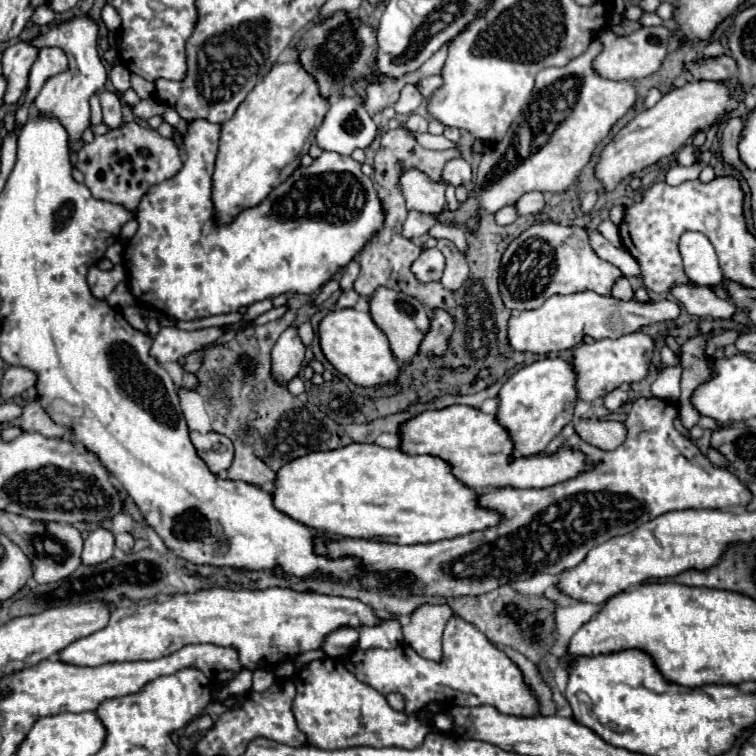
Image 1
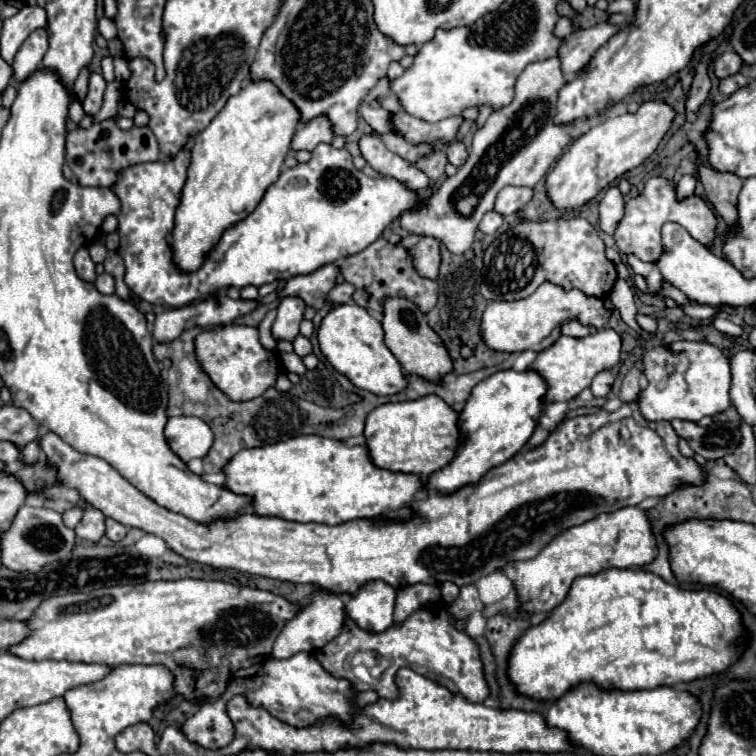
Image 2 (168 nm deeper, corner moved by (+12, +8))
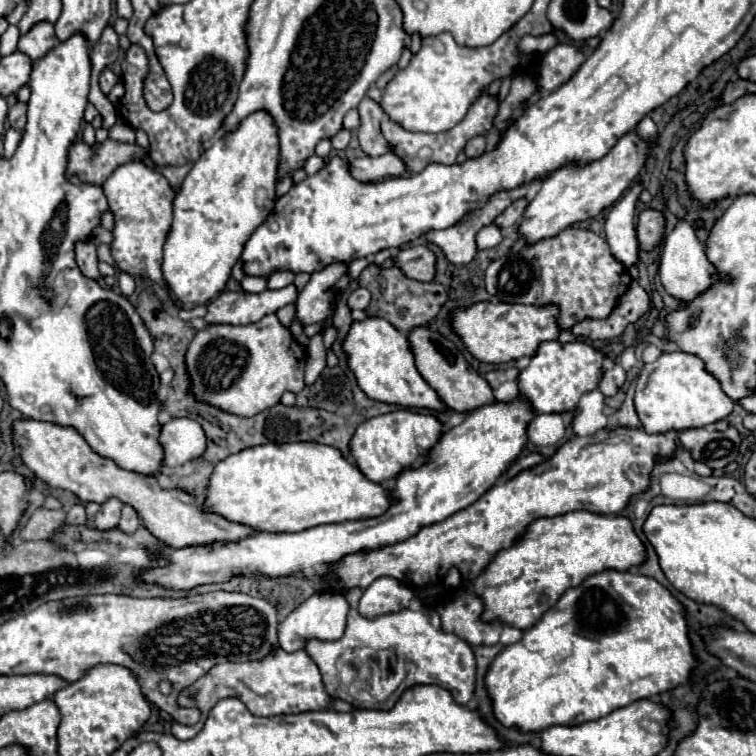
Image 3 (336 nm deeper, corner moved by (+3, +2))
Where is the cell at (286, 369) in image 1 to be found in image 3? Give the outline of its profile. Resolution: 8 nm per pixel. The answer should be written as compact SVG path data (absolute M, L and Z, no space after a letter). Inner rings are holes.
M331 264L321 272L315 272L295 300L295 320L301 326L321 322L331 312L333 290L343 292L347 286L347 264Z

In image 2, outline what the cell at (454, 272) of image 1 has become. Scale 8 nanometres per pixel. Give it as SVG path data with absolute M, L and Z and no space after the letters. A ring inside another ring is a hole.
M422 236L418 244L412 246L410 256L412 256L412 266L420 276L436 280L438 266L440 266L440 250L436 238Z

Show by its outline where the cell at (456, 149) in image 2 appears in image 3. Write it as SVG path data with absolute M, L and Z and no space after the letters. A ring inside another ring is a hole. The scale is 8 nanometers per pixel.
M483 136L471 138L465 146L465 154L467 154L467 158L479 158L481 154L485 154L485 138Z

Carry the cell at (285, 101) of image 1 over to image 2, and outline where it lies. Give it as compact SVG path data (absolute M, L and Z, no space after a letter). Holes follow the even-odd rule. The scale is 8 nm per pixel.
M250 82L240 90L240 94L232 96L232 100L228 100L228 104L216 114L212 124L204 128L200 136L196 136L190 150L192 160L188 166L188 178L182 188L180 204L176 208L170 242L172 262L180 272L188 274L200 270L222 234L236 222L244 220L250 212L254 212L268 186L278 180L280 166L288 156L290 140L298 128L298 122L300 114L296 112L296 108L292 108L292 104L288 104L288 100L284 100L284 96L280 96L280 92L276 92L274 84Z

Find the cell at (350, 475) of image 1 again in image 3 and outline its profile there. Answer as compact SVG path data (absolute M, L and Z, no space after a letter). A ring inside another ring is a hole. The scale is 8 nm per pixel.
M297 442L297 444L263 444L241 450L225 460L221 460L211 476L209 494L205 504L209 510L219 512L231 522L247 524L257 532L303 532L321 524L337 524L349 520L377 518L397 502L389 488L367 480L359 466L347 460L337 448L317 444L317 442Z

